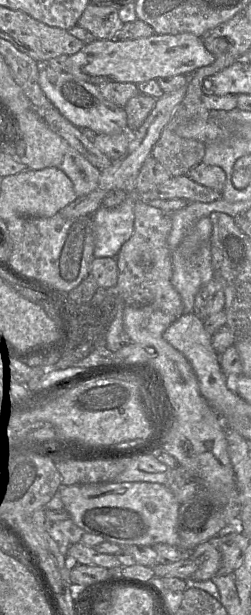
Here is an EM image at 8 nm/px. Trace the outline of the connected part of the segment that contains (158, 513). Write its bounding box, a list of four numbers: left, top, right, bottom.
[59,482,181,546]

